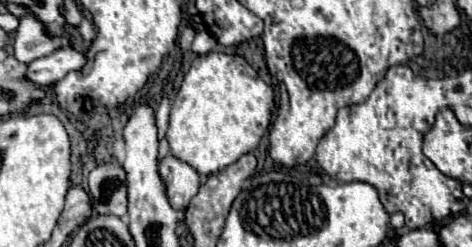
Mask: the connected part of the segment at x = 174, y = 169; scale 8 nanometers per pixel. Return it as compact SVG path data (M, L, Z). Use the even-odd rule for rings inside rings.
M171 153L161 159L159 173L167 185L167 197L171 207L177 211L185 211L191 197L199 189L199 173Z

